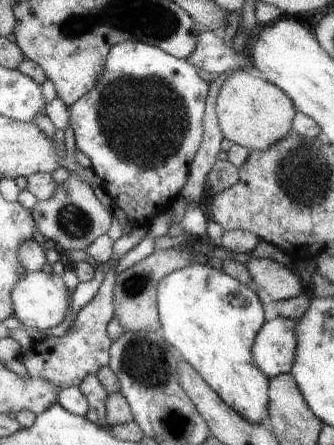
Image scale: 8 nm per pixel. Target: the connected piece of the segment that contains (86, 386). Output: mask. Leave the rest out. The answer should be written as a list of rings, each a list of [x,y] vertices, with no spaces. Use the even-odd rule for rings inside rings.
[[[86,374],[77,384],[80,394],[86,399],[88,408],[84,418],[96,426],[106,427],[105,400],[107,392],[95,374]]]

